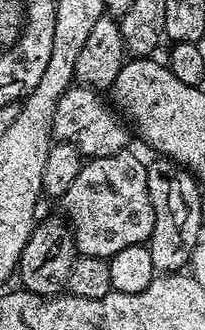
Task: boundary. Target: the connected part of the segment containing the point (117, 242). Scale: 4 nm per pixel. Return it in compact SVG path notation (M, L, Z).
M130 152L106 158L91 158L82 165L79 176L60 198L77 245L78 255L111 259L115 252L148 243L155 228L155 212L147 192L147 166Z

